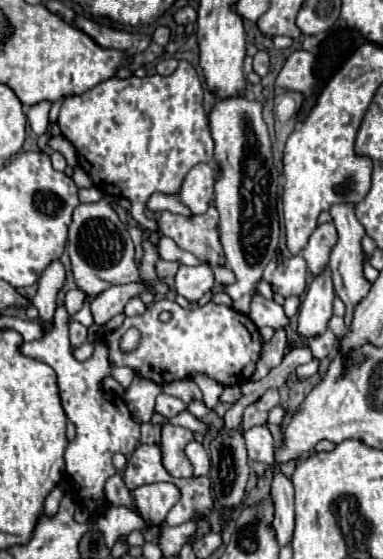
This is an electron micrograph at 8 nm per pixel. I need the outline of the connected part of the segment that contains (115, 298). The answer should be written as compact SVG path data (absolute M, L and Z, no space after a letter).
M126 283L126 285L112 285L110 289L98 293L90 301L90 309L92 309L92 315L94 315L96 325L104 327L114 315L122 313L122 309L130 301L130 297L138 297L142 291L168 293L168 287L164 283L156 283L152 287L146 287L146 285L130 285L130 283Z

